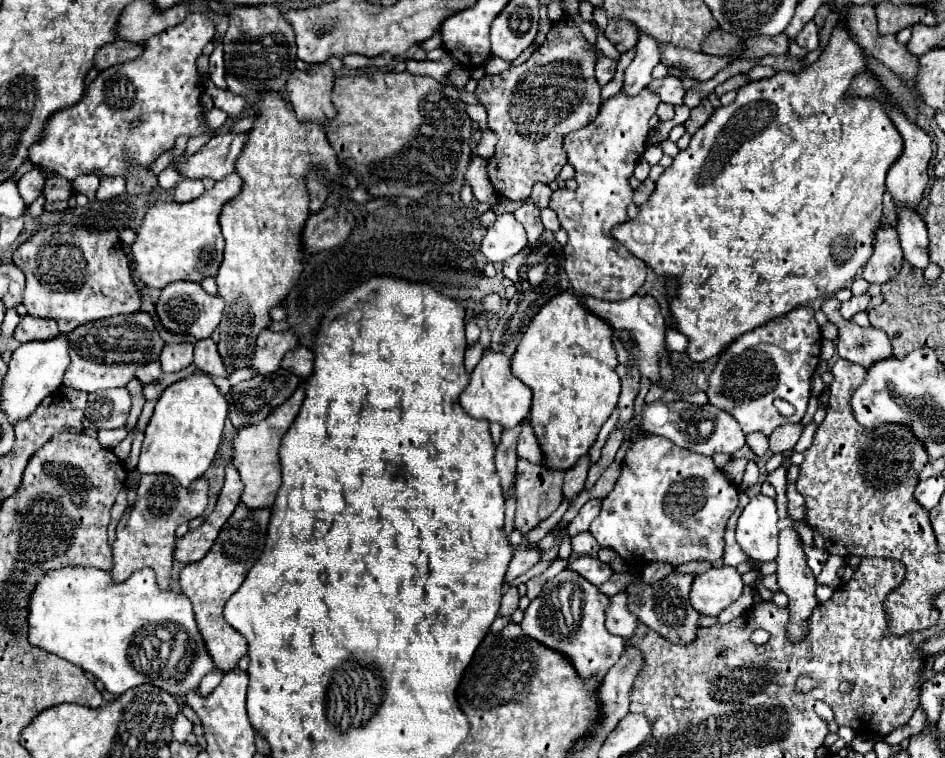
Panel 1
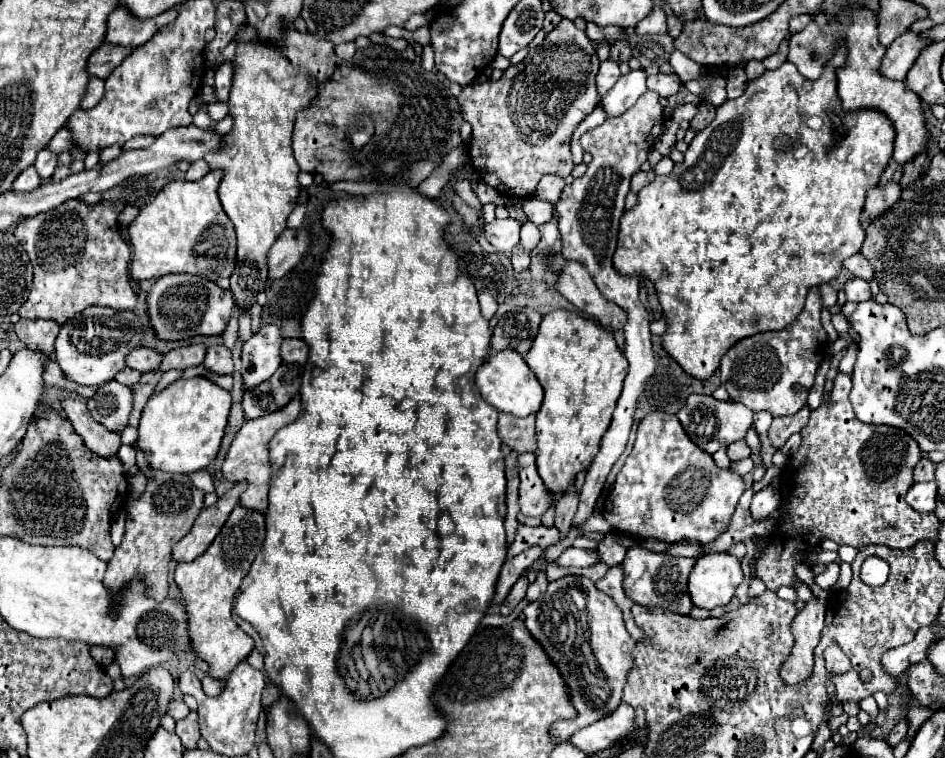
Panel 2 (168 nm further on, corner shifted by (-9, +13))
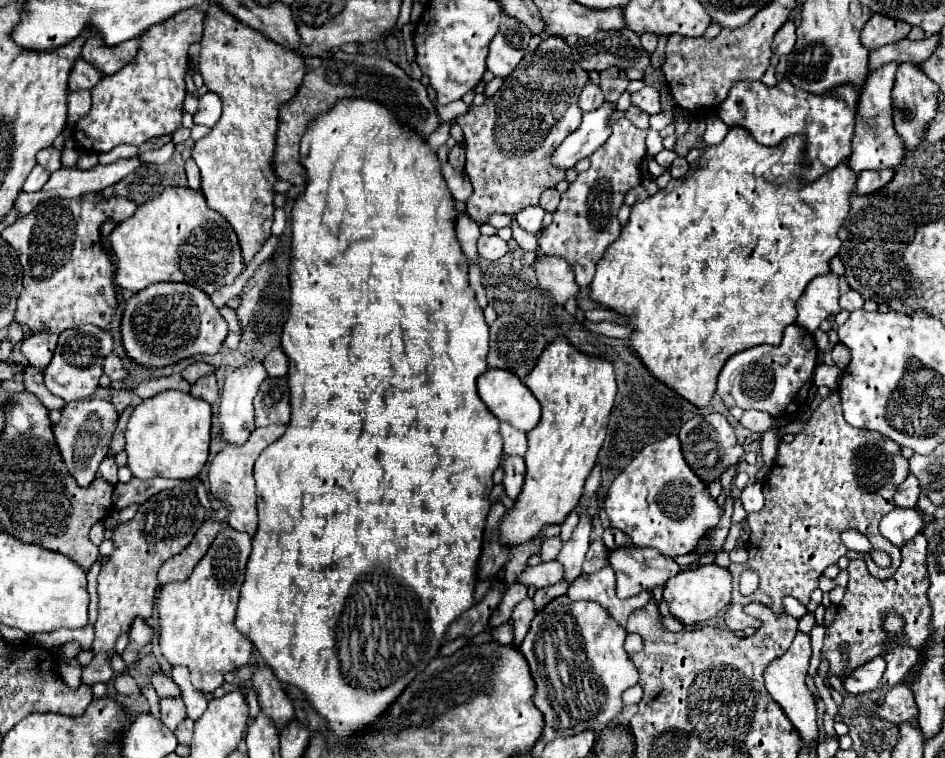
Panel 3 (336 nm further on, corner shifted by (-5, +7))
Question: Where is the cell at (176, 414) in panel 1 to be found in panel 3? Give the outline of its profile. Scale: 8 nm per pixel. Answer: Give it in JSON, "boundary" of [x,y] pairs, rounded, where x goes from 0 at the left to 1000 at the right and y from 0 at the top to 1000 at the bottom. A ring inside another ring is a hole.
{"boundary":[[[172,516],[164,524],[149,529],[132,569],[132,595],[137,600],[137,619],[141,629],[162,632],[204,632],[217,616],[221,603],[225,540],[217,526],[204,524],[194,516]]]}

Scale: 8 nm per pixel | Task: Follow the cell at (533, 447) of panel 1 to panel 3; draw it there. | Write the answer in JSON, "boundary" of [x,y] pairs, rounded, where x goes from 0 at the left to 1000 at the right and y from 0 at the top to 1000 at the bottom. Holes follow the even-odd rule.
{"boundary":[[[530,558],[530,577],[532,577],[532,595],[537,600],[556,600],[558,595],[558,571],[541,563],[539,558]]]}

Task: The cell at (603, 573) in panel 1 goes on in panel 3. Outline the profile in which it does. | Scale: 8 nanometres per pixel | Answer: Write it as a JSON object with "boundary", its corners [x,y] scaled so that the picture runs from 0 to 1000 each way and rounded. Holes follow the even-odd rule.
{"boundary":[[[581,740],[581,743],[572,743],[566,748],[558,748],[551,759],[549,759],[549,769],[553,772],[566,772],[568,777],[572,774],[581,774],[589,766],[594,766],[596,761],[596,745],[592,740]]]}

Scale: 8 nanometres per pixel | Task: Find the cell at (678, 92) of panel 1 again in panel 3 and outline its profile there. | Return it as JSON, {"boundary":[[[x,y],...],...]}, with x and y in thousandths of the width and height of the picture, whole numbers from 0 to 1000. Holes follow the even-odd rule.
{"boundary":[[[685,112],[680,115],[678,120],[670,123],[668,128],[668,136],[674,139],[678,146],[691,152],[695,146],[699,146],[699,133],[697,133],[697,120],[691,115],[691,112]]]}

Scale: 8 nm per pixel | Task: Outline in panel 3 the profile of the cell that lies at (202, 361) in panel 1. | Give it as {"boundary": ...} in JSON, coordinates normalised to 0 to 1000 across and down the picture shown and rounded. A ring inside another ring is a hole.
{"boundary":[[[221,492],[217,497],[213,497],[208,505],[202,508],[202,521],[204,524],[213,524],[221,532],[228,532],[232,526],[232,513],[230,513],[230,497],[228,492]]]}

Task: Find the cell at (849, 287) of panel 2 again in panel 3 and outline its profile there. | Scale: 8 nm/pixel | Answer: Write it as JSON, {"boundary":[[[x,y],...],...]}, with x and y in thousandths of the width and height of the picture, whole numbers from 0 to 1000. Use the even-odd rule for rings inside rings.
{"boundary":[[[898,381],[896,387],[892,387],[892,389],[890,389],[888,402],[890,402],[890,408],[905,410],[905,408],[911,408],[911,405],[913,405],[913,392],[911,392],[911,387],[907,387],[907,384]]]}

